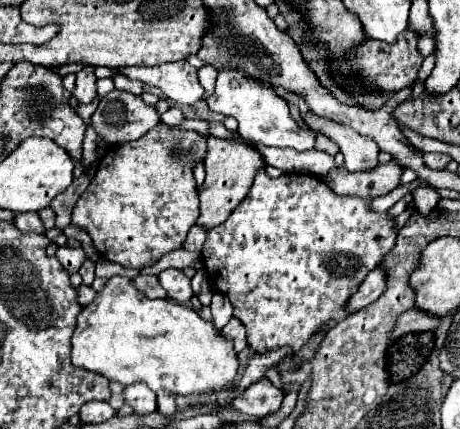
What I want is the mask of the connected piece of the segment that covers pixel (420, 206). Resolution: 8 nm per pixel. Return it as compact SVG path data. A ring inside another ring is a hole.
M418 187L414 191L414 201L416 201L416 209L422 217L430 215L436 207L438 207L438 201L440 201L440 195L430 189L430 187Z

